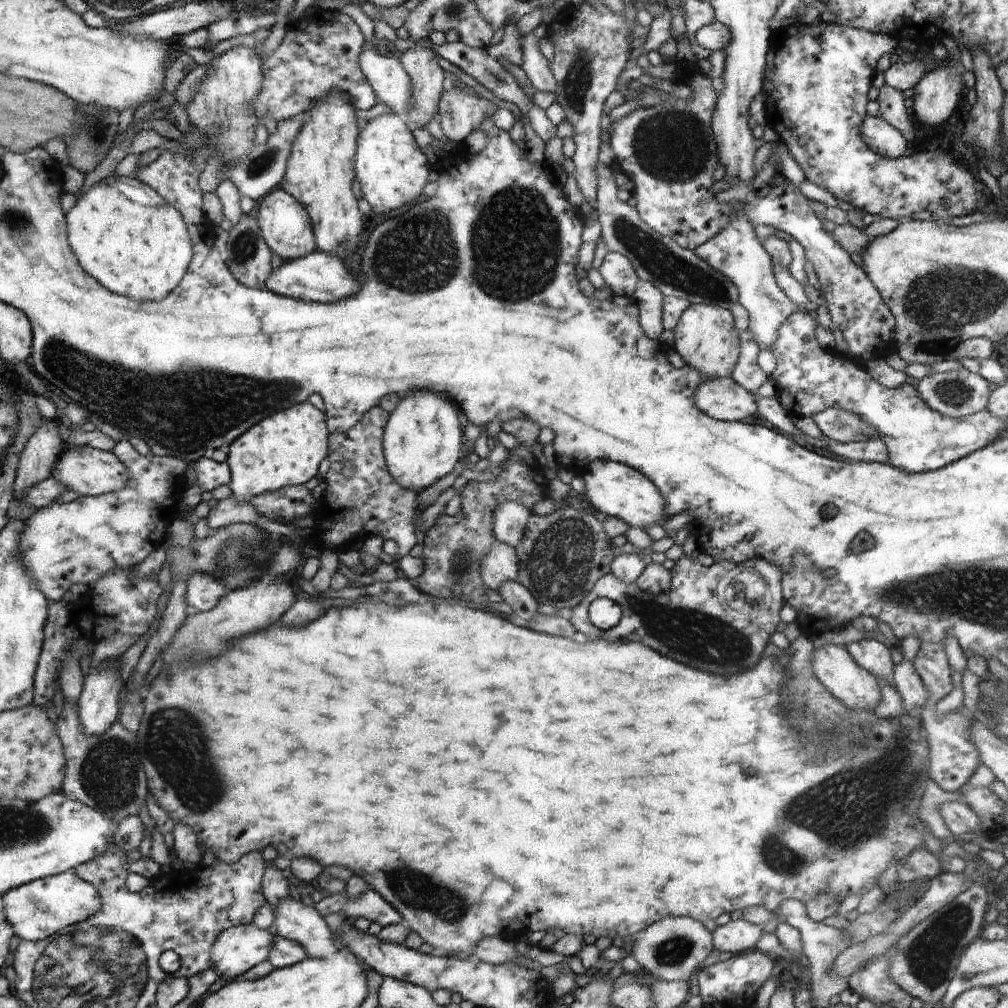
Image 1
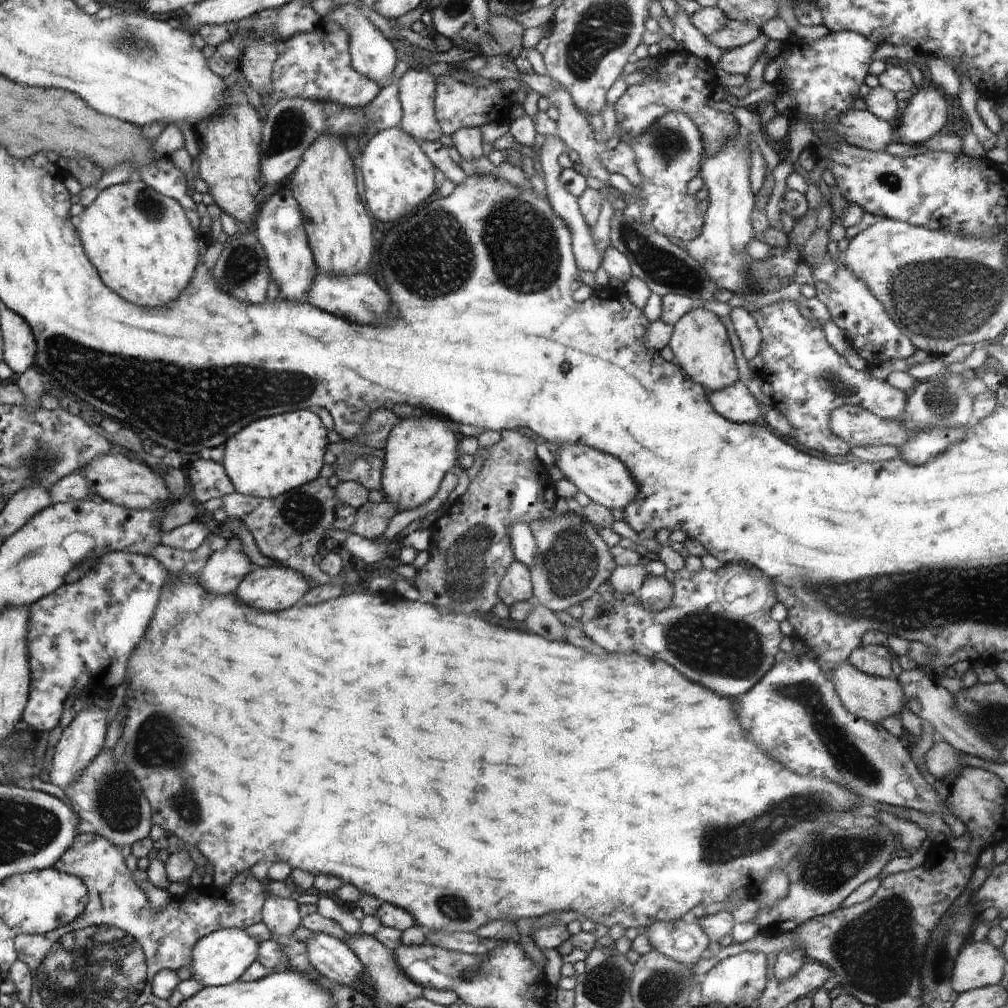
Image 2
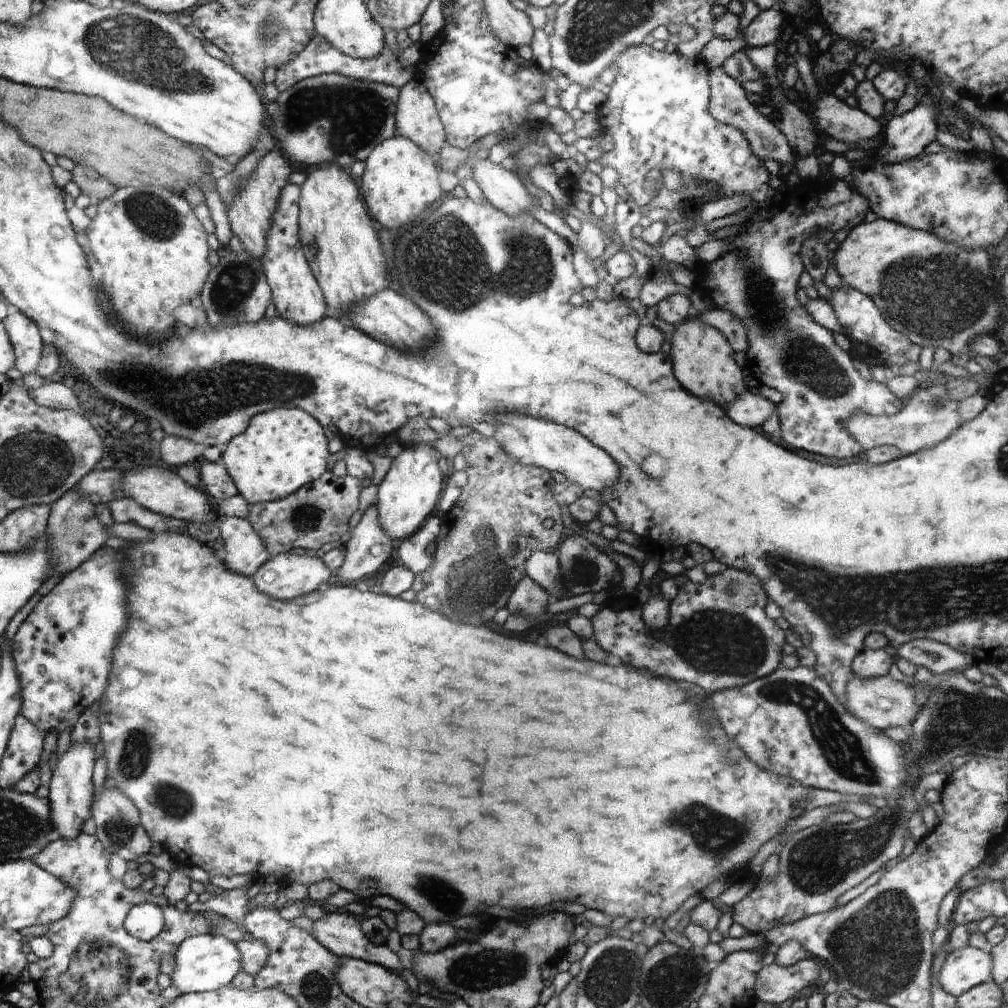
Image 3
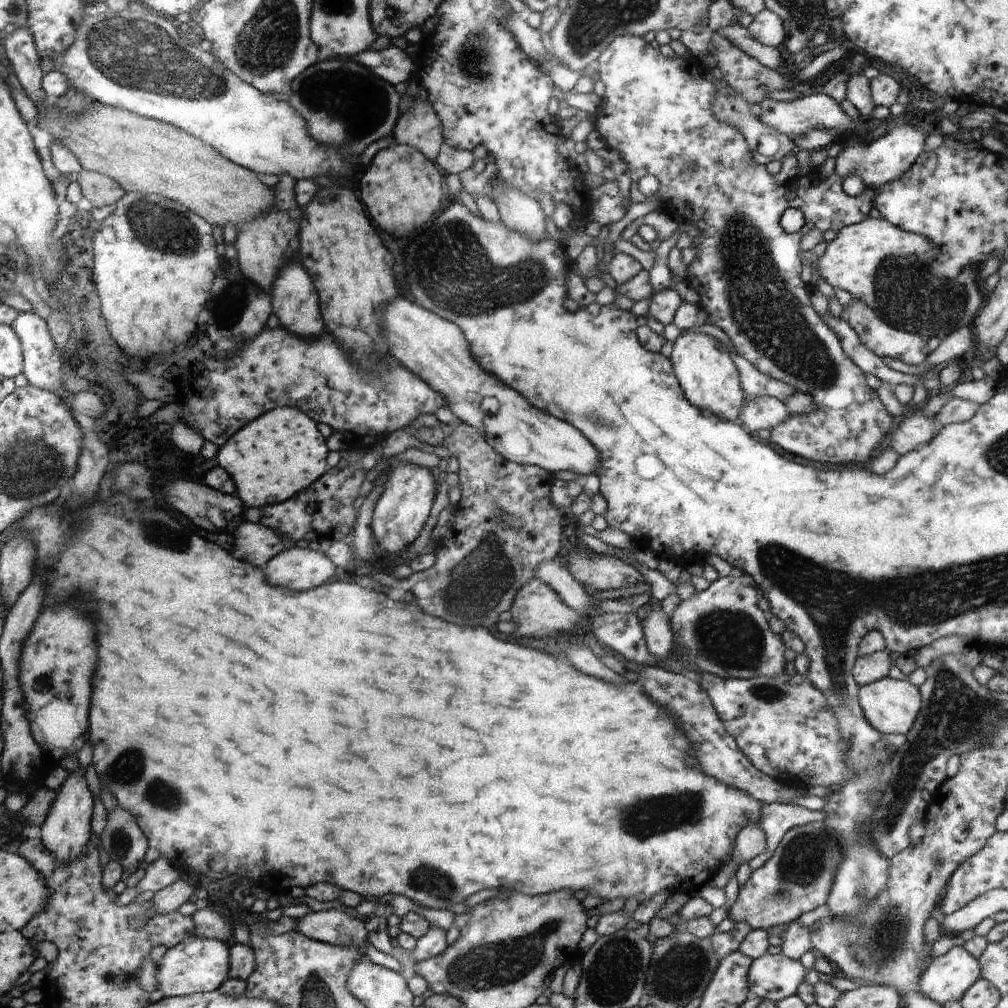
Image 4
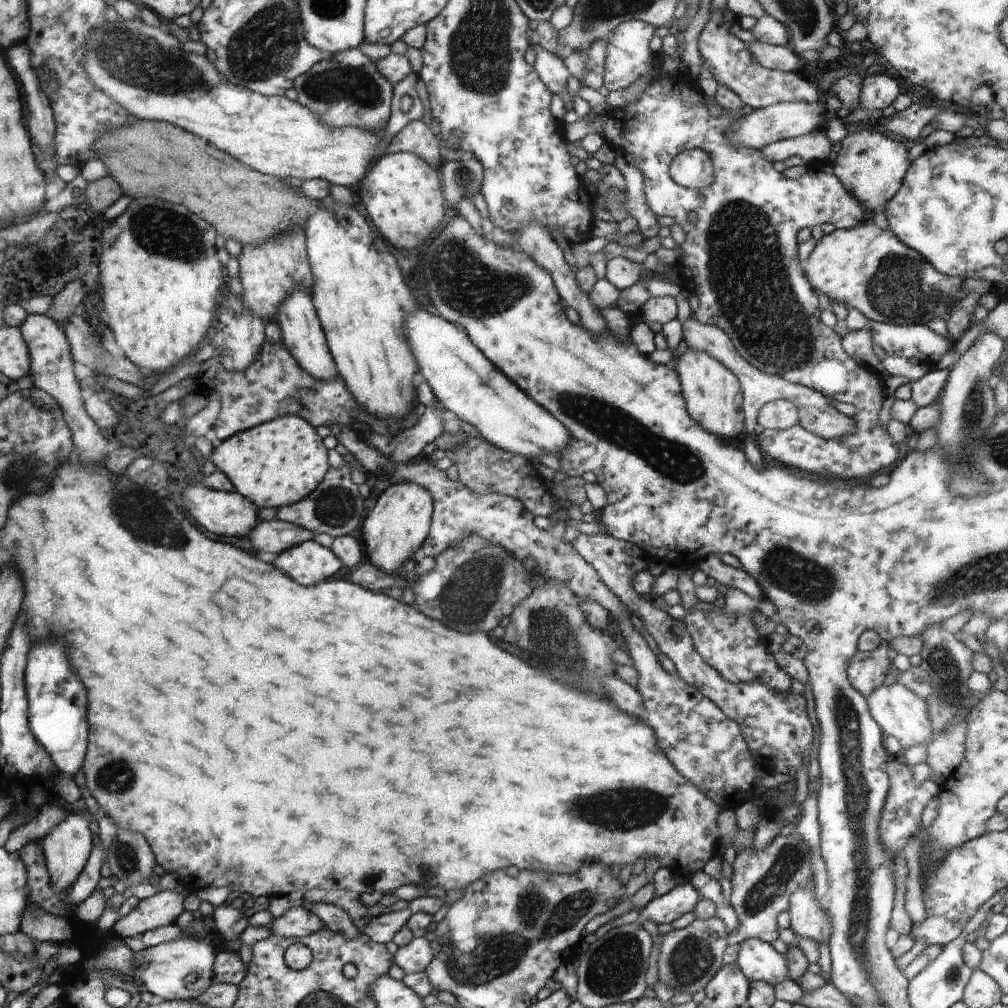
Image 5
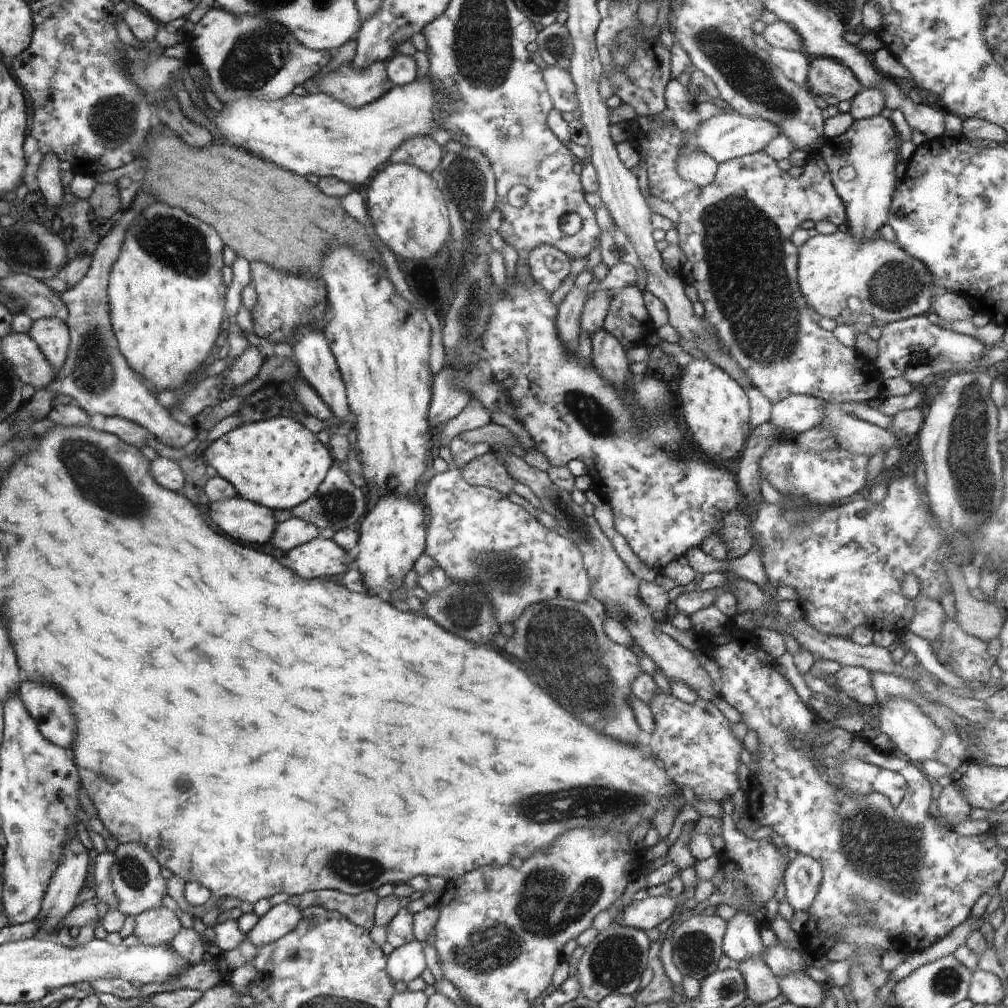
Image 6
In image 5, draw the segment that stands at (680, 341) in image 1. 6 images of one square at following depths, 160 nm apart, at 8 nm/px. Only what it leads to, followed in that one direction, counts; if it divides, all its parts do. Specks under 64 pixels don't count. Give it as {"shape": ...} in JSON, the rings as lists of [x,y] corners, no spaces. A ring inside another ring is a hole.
{"shape":[[[688,350],[676,360],[676,373],[682,388],[686,410],[702,428],[718,438],[732,440],[742,437],[744,431],[743,396],[738,378],[706,352]]]}

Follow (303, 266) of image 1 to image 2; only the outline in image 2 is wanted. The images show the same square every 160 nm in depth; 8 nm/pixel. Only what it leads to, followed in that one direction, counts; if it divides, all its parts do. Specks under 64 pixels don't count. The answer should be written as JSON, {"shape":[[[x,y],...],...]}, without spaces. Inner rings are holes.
{"shape":[[[318,270],[317,278],[314,279],[313,287],[307,299],[315,307],[332,312],[336,316],[344,316],[356,324],[374,324],[378,320],[386,320],[388,308],[390,308],[390,296],[386,288],[376,284],[368,274],[359,275],[334,275],[332,273],[322,273]]]}

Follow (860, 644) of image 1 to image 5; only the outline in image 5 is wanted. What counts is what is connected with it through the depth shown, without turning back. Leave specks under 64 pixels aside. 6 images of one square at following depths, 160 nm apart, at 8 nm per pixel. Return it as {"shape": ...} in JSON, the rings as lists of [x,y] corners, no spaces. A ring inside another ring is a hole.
{"shape":[[[882,642],[870,657],[850,664],[847,668],[848,681],[867,698],[874,688],[884,684],[892,665],[892,657],[893,653],[888,644]]]}

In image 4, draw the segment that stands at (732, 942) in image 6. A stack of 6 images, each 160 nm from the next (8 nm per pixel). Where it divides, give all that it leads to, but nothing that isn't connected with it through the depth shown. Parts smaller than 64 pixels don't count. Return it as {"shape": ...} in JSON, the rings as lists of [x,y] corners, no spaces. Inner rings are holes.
{"shape":[[[766,952],[752,960],[748,972],[749,992],[774,1003],[796,995],[800,982],[808,970],[799,960],[790,960],[784,954]]]}

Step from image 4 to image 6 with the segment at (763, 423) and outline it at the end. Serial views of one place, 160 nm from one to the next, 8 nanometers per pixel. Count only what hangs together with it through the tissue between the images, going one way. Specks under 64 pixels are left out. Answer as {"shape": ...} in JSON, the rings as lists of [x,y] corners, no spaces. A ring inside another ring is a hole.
{"shape":[[[790,393],[771,404],[770,422],[783,433],[796,436],[820,425],[824,400]]]}

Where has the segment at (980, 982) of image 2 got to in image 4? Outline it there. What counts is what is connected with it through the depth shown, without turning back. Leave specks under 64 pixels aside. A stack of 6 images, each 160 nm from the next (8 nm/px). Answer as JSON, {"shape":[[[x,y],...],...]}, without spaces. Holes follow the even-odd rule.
{"shape":[[[956,946],[931,961],[922,972],[918,990],[940,1005],[960,1001],[981,974],[978,958],[974,958],[963,946]]]}

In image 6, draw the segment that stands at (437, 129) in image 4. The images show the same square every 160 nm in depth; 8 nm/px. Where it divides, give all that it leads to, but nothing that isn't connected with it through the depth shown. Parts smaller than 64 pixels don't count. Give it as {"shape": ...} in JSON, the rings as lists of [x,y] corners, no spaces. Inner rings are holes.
{"shape":[[[416,136],[416,138],[402,142],[390,154],[389,160],[393,164],[400,162],[414,164],[420,170],[424,170],[426,174],[431,174],[438,169],[445,154],[445,149],[440,147],[432,136]]]}

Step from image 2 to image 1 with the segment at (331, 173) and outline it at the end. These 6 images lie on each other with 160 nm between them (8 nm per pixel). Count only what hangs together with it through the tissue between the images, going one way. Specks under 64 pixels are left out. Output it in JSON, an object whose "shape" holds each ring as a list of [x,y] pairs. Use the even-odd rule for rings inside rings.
{"shape":[[[334,90],[334,93],[330,93],[323,101],[316,100],[315,105],[303,115],[305,119],[296,143],[293,144],[288,170],[285,172],[285,178],[281,180],[282,189],[297,200],[302,200],[306,208],[310,208],[309,217],[310,220],[314,220],[313,232],[318,232],[317,250],[338,258],[346,258],[358,248],[358,236],[364,226],[363,215],[358,209],[359,195],[355,187],[355,150],[360,132],[355,112],[345,93],[336,93]]]}

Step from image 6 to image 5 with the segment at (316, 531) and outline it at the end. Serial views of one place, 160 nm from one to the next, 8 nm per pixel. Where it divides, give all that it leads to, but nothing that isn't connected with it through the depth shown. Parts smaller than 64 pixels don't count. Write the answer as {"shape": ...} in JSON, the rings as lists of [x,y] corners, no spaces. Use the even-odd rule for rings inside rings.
{"shape":[[[272,520],[259,523],[248,538],[256,554],[280,555],[302,542],[313,541],[314,537],[314,534],[296,524]]]}

